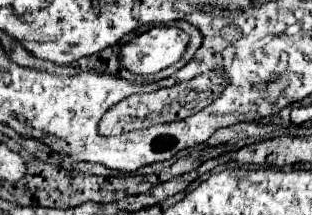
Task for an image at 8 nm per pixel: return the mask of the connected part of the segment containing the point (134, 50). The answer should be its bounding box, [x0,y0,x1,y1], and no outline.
[119,27,189,75]

